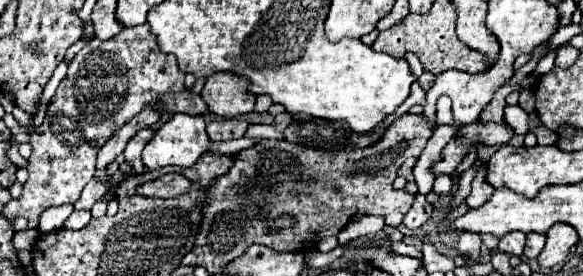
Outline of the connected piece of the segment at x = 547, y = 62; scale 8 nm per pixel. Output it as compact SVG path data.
M562 46L552 49L548 54L543 56L539 60L534 72L539 75L544 75L550 72L552 70L552 67L555 65L556 54L561 47Z

